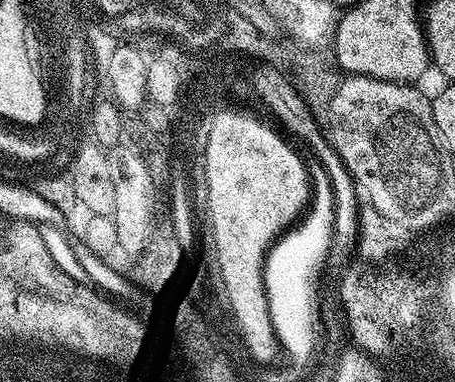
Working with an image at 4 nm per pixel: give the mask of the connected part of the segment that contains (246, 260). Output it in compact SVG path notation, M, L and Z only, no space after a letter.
M241 111L238 114L225 113L218 119L218 125L212 128L210 135L210 198L204 203L205 210L210 211L210 232L214 235L214 256L218 259L218 272L222 275L221 286L227 287L230 294L234 296L234 308L239 308L244 317L244 330L248 336L253 338L254 344L262 353L272 354L274 341L278 339L275 331L275 321L272 319L272 309L266 295L266 286L263 280L263 271L266 267L267 253L274 247L275 241L287 231L307 211L308 201L312 195L311 173L302 165L302 160L273 132L270 128L262 128L258 120L253 120L253 115Z

